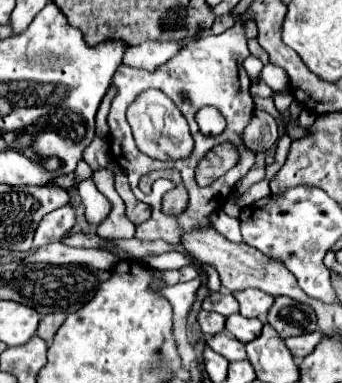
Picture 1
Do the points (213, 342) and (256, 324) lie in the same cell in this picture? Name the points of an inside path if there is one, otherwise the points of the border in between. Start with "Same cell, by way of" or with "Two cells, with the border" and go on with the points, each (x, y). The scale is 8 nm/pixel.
Two cells, with the border (225, 331), (229, 332), (229, 334), (232, 334), (236, 339), (238, 339), (238, 341), (241, 341), (245, 344)

